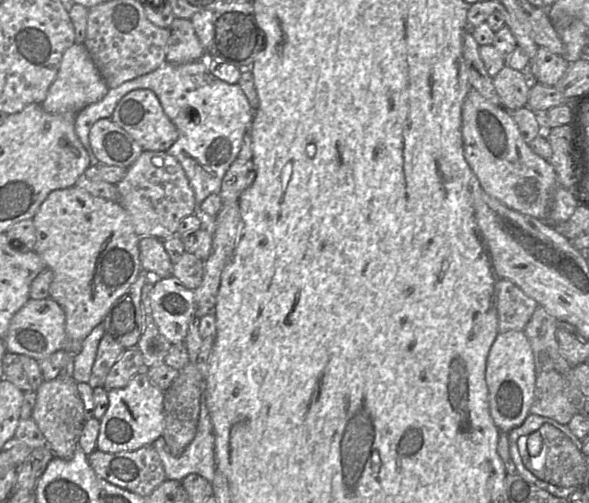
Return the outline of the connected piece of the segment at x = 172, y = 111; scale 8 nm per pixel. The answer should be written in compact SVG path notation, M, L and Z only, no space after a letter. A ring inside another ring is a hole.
M207 58L185 64L173 64L165 62L156 70L126 81L116 88L109 88L107 94L98 102L80 110L75 116L74 129L83 147L86 149L91 166L100 163L94 155L89 132L93 124L102 118L111 118L116 105L128 92L134 89L150 89L159 99L166 116L178 129L177 141L166 151L177 159L182 166L190 186L194 192L195 200L199 209L200 204L211 194L219 194L224 175L231 164L238 158L242 140L254 118L253 108L250 106L245 94L238 84L229 84L214 76L207 67Z

